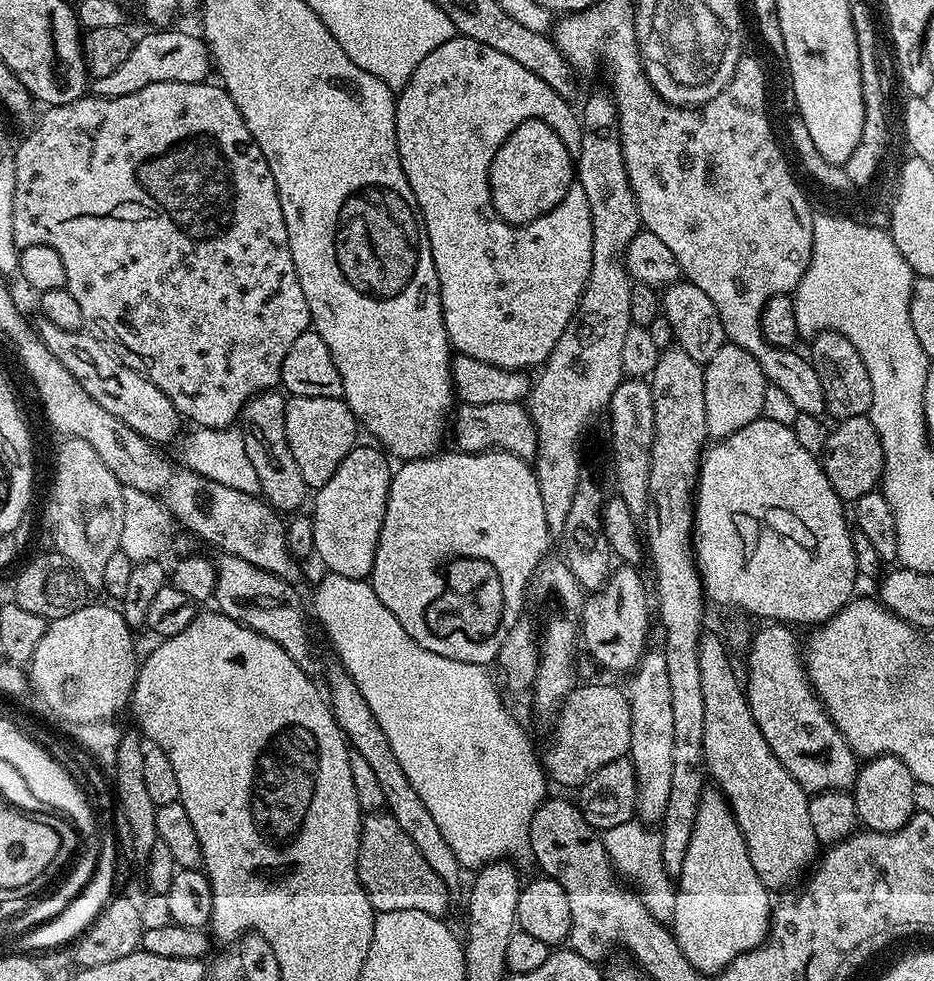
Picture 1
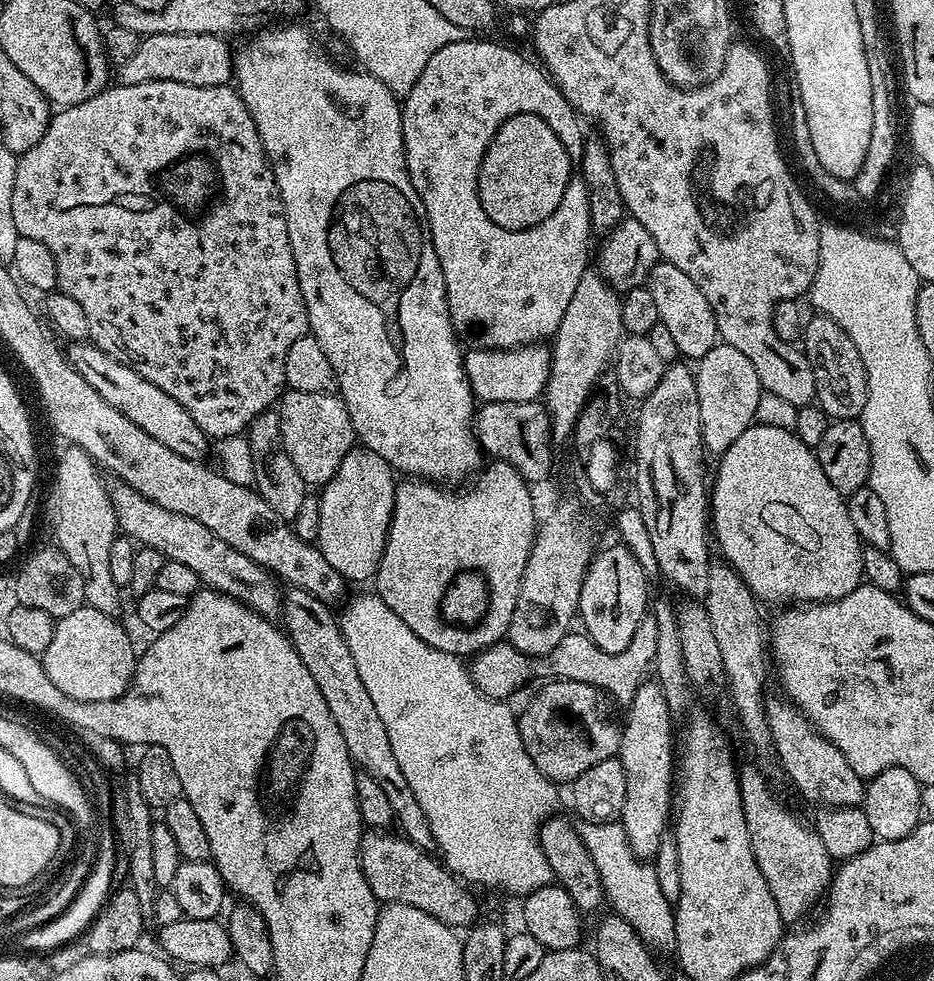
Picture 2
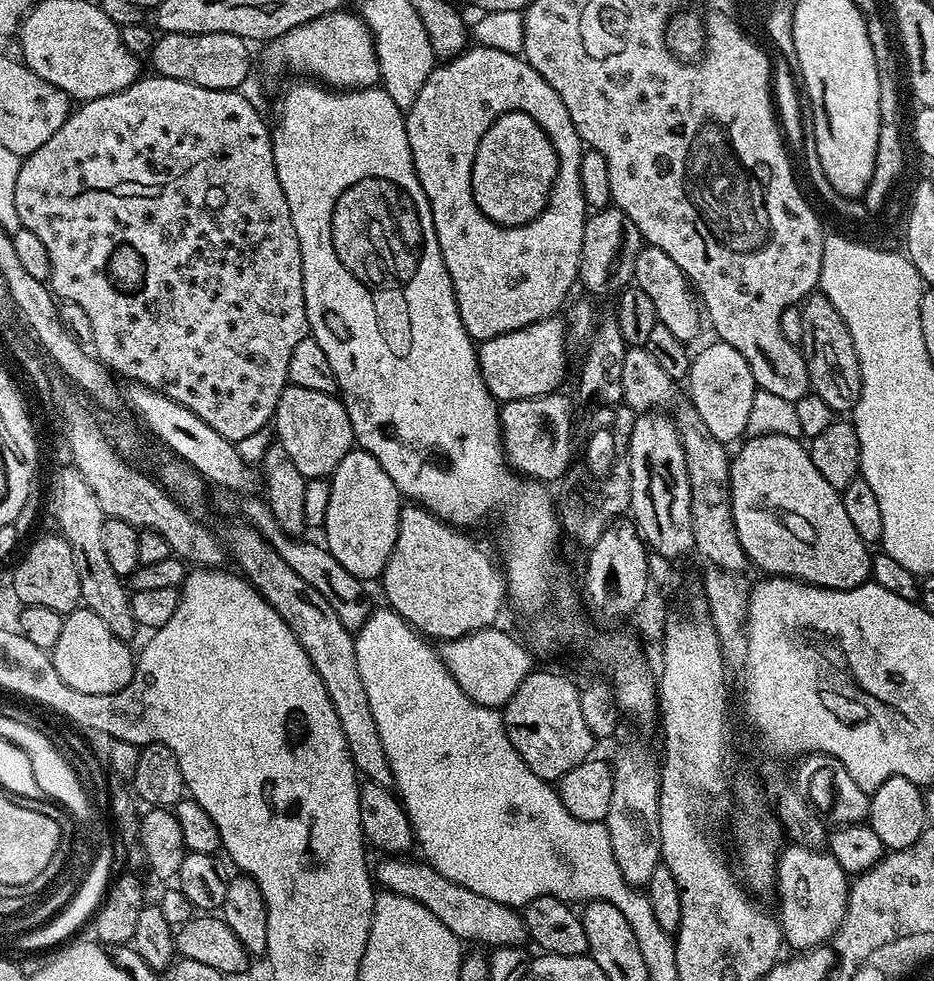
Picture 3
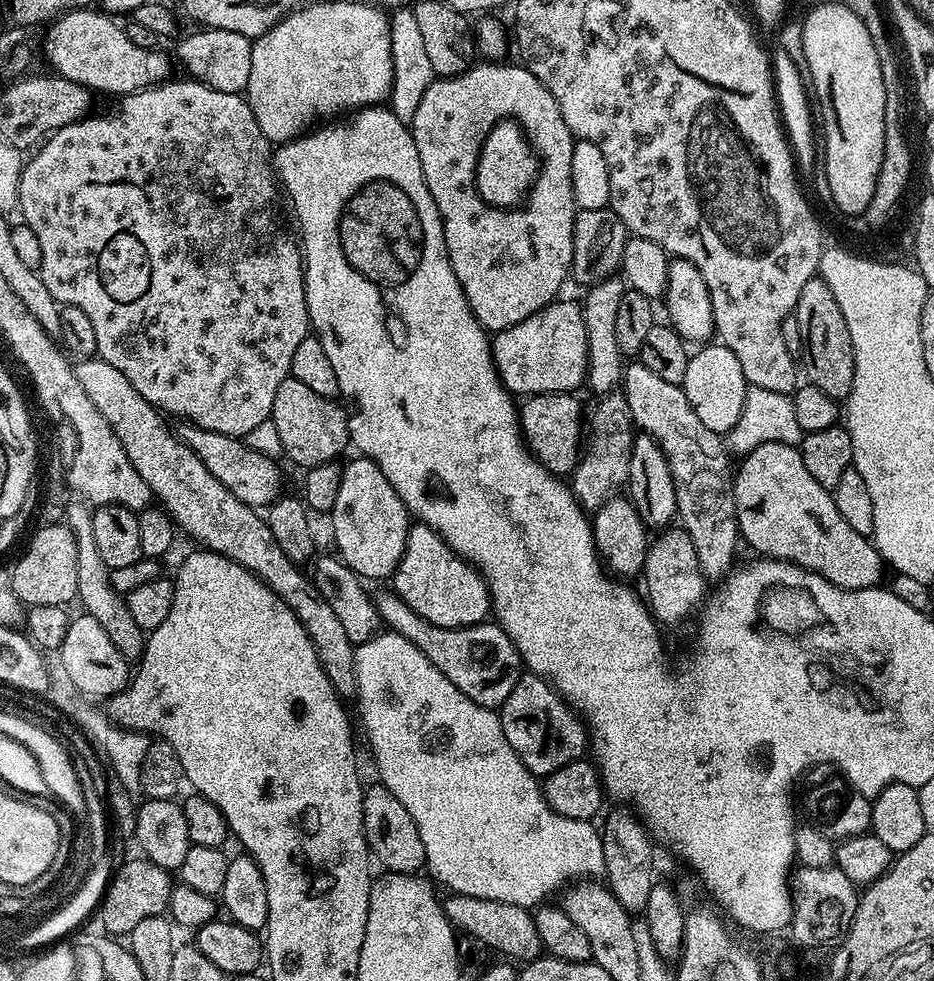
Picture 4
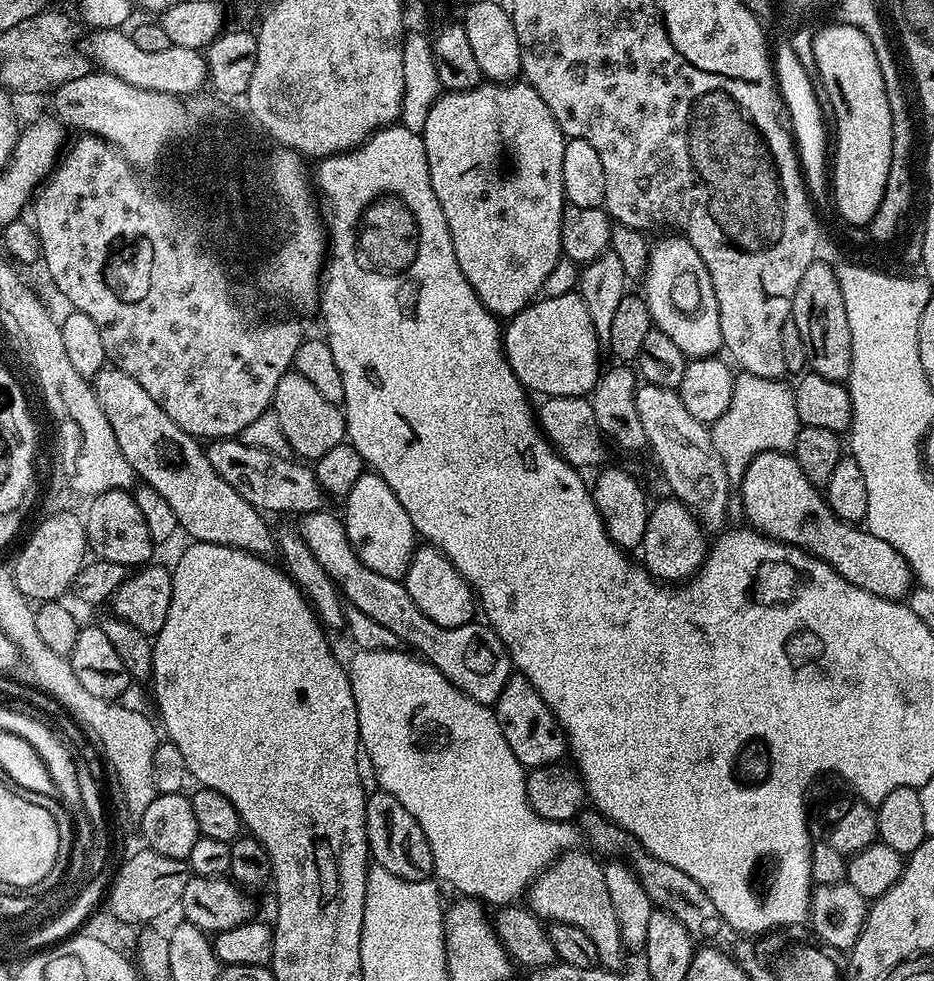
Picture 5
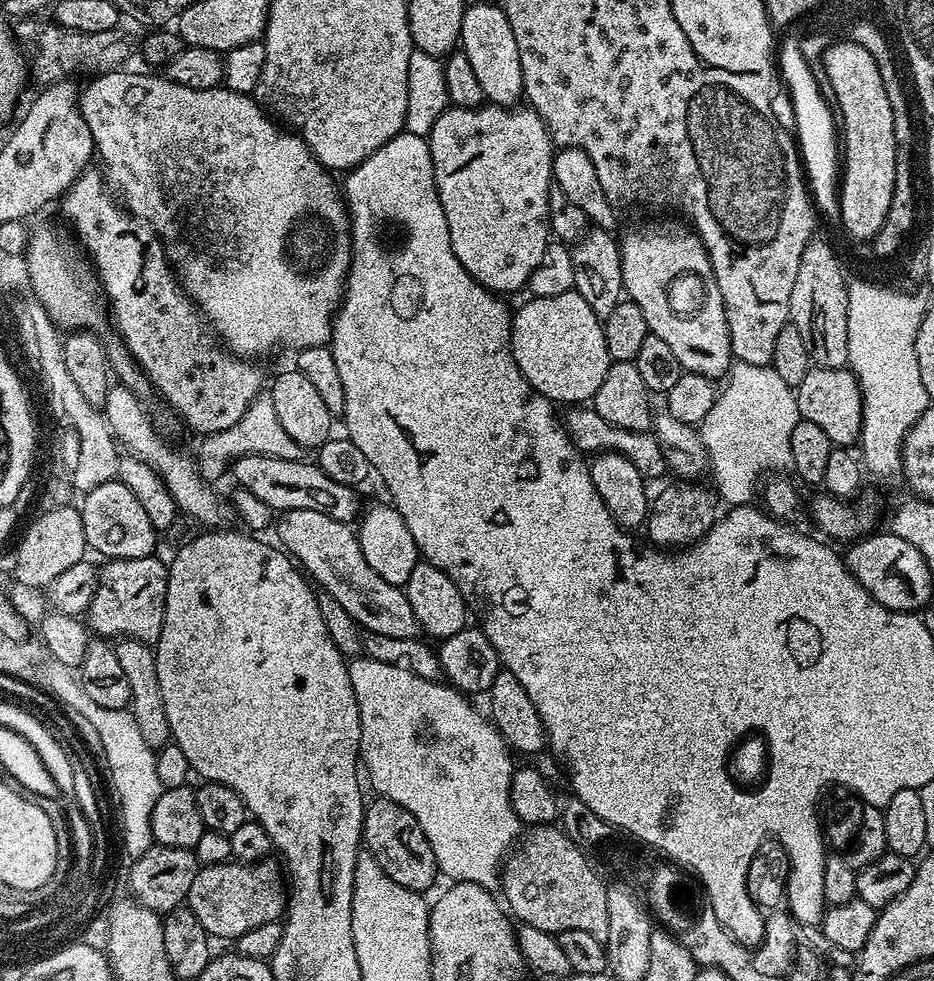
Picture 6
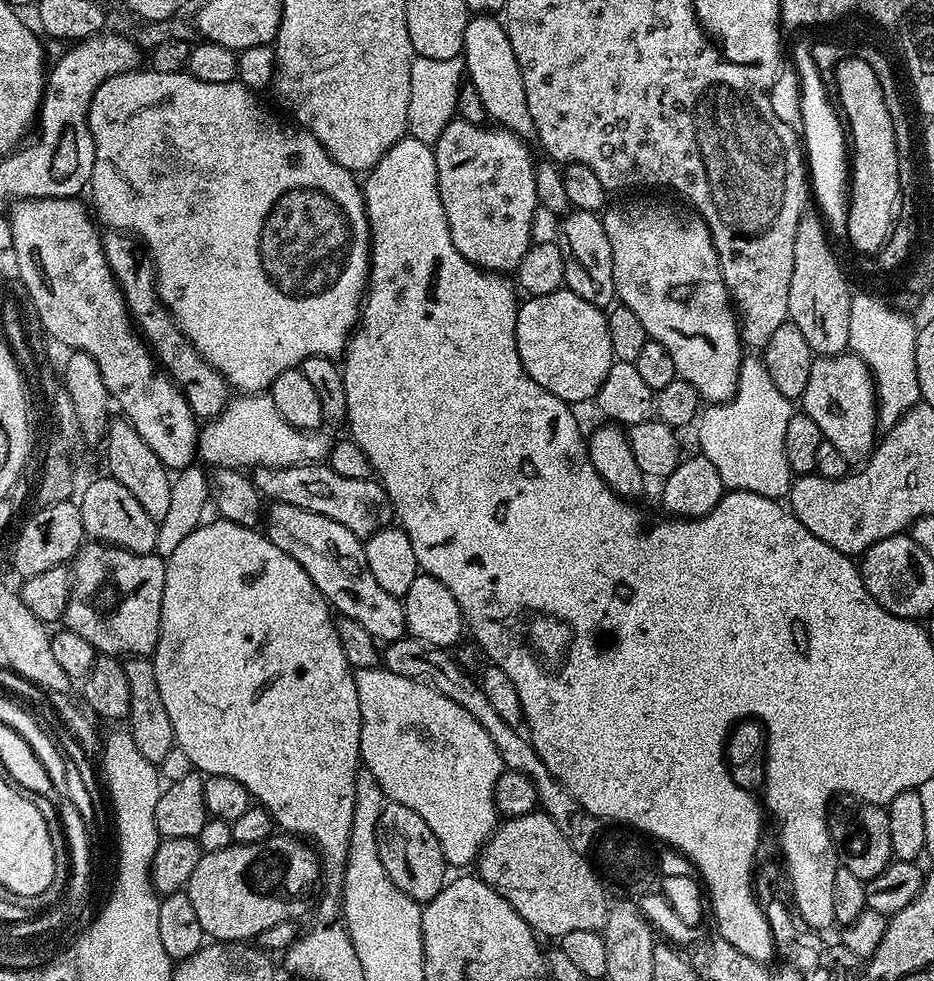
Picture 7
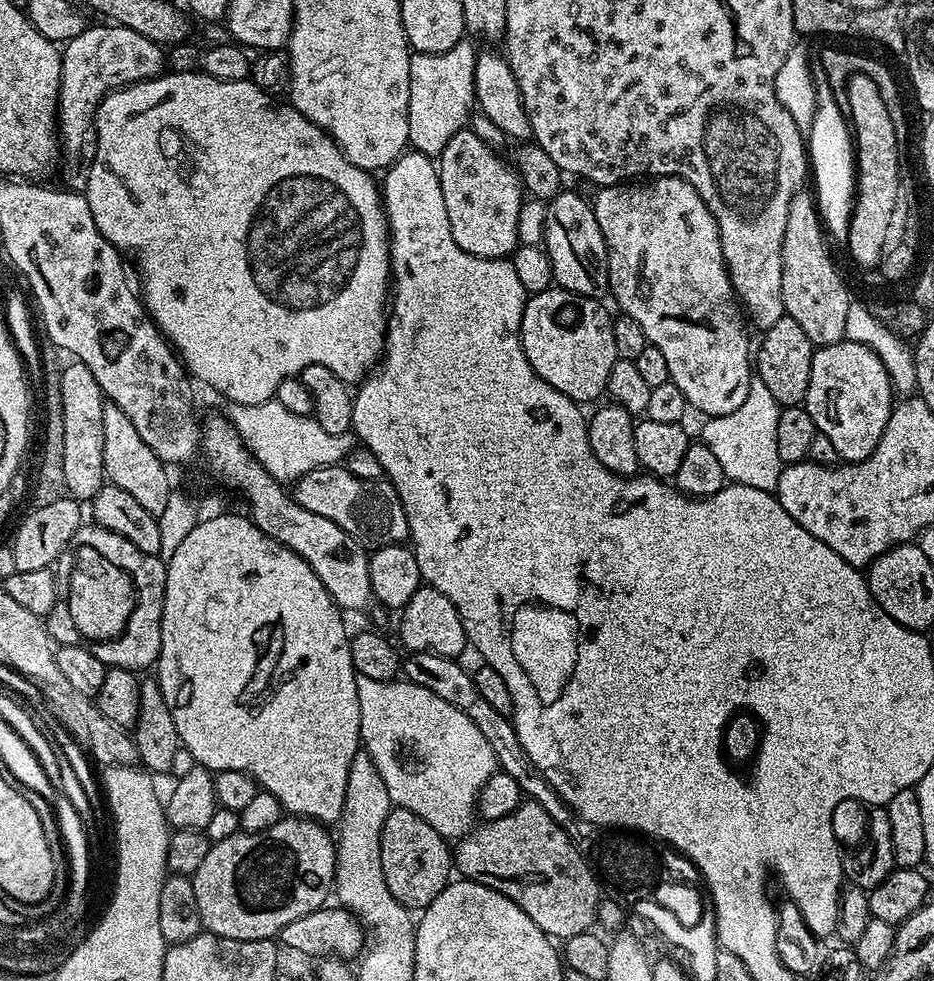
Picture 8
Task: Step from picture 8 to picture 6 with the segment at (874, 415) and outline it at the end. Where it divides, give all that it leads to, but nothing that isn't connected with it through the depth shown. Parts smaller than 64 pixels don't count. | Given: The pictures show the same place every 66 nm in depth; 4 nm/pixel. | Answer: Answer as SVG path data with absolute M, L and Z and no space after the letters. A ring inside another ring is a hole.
M809 367L806 378L795 385L794 408L803 419L814 422L830 438L833 446L852 446L859 441L862 426L862 394L856 375L847 367Z

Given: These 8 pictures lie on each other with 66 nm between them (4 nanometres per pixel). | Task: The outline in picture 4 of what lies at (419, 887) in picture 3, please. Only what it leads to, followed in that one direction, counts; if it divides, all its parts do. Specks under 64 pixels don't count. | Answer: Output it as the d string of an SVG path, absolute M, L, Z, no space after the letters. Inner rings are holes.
M449 895L443 901L444 913L457 930L469 932L480 944L501 952L501 957L512 962L531 962L540 959L544 952L542 938L538 938L538 926L534 926L534 915L529 909L514 906L510 902L490 902L490 898L470 898Z

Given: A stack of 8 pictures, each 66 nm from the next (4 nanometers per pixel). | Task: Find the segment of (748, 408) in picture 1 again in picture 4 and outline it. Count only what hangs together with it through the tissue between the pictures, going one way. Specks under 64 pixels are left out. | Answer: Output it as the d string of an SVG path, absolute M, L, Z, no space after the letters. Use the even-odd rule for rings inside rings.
M708 342L697 348L700 349L693 351L688 357L682 385L684 393L694 414L698 414L698 419L705 426L726 434L734 426L734 422L738 422L738 414L742 414L742 406L750 394L750 385L742 374L738 358L727 346L719 342Z

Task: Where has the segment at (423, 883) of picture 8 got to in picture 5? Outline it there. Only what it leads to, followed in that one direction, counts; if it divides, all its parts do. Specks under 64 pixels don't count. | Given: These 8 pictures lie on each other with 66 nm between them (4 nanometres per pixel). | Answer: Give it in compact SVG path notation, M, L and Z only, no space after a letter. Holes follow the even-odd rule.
M373 791L366 799L366 834L371 859L390 874L407 880L426 880L433 875L430 842L422 834L422 826L414 822L410 810L398 802L389 792Z

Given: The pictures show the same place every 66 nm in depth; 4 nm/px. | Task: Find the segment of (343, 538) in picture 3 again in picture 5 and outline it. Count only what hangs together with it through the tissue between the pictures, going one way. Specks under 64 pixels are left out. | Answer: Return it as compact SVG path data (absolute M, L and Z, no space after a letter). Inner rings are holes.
M366 470L354 482L354 486L343 497L344 512L342 519L348 541L358 554L358 558L374 574L382 574L382 578L403 581L404 575L412 561L412 555L418 547L418 537L414 530L414 522L410 522L410 514L402 510L402 502L394 498L394 490L386 486L386 482L375 472Z

